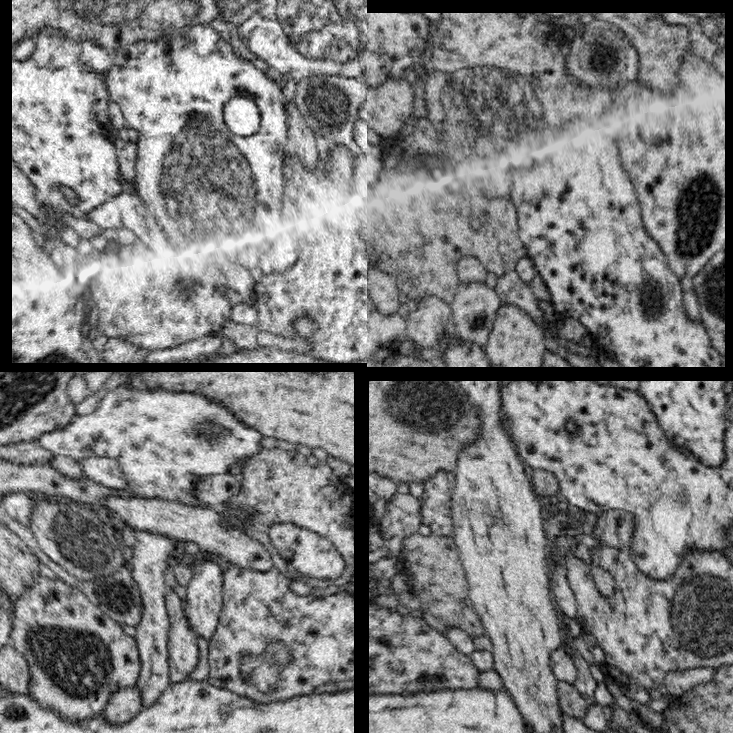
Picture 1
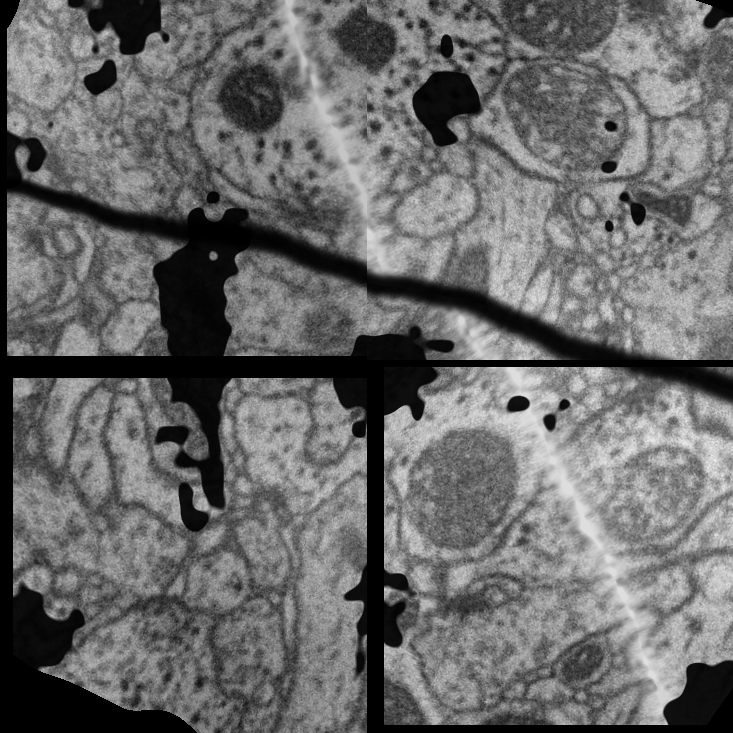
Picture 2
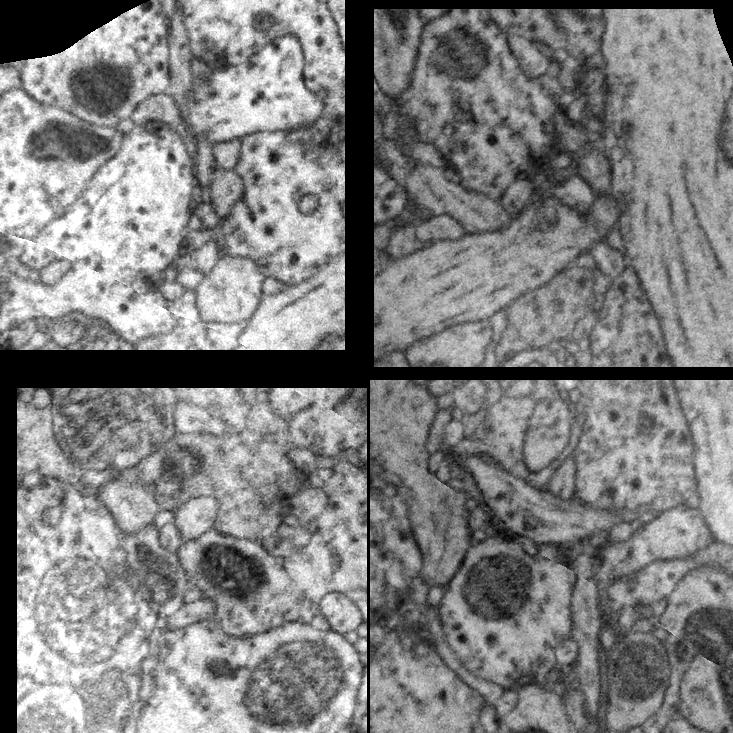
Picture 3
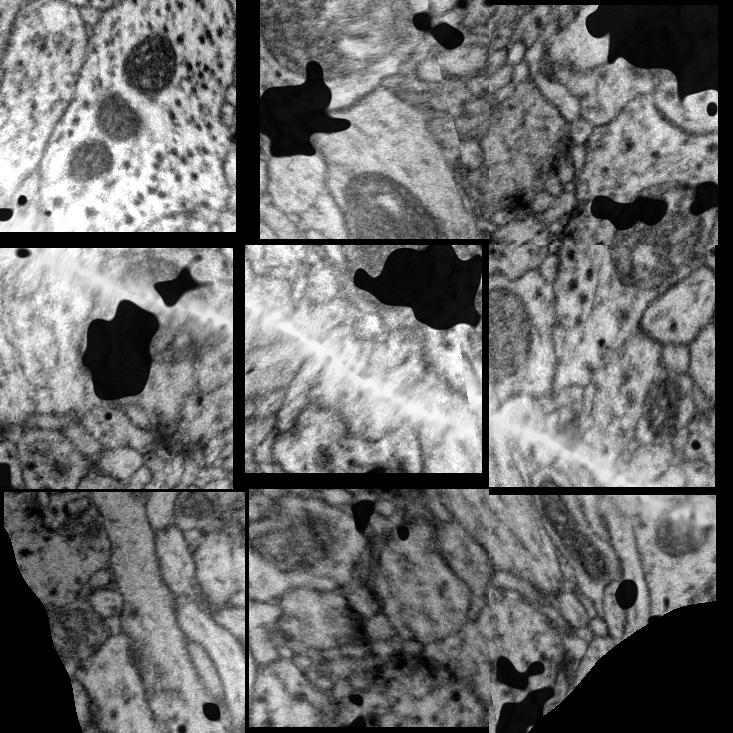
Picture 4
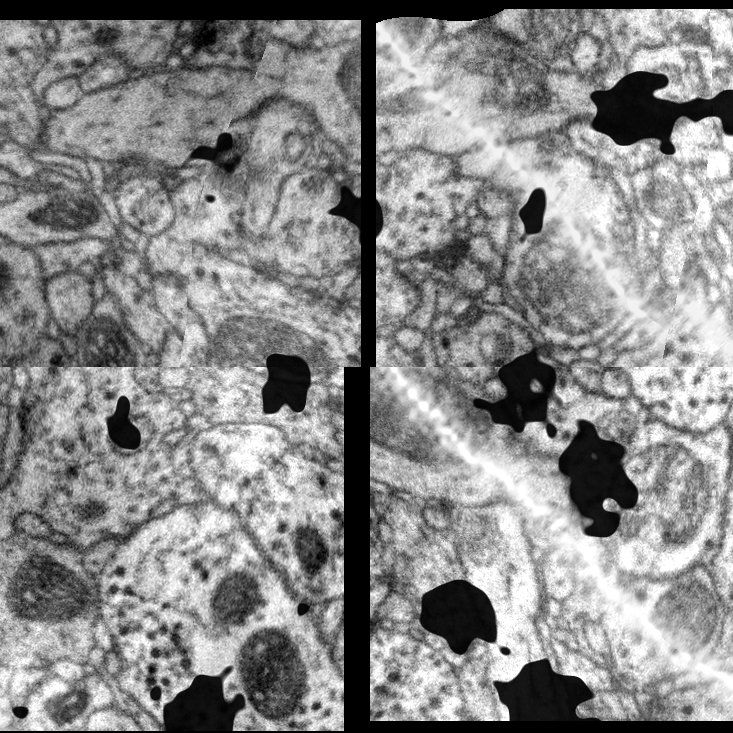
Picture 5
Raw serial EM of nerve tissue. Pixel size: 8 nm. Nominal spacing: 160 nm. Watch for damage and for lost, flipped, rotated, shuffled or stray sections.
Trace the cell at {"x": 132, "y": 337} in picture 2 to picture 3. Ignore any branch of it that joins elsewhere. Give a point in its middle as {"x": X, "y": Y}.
{"x": 194, "y": 518}

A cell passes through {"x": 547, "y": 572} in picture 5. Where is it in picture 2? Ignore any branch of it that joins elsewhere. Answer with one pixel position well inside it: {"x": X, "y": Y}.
{"x": 560, "y": 229}

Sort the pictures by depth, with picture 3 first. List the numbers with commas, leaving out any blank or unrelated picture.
3, 1, 5, 4, 2

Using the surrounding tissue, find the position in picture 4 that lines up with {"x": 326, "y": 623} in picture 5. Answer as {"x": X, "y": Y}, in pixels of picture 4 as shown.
{"x": 106, "y": 28}

